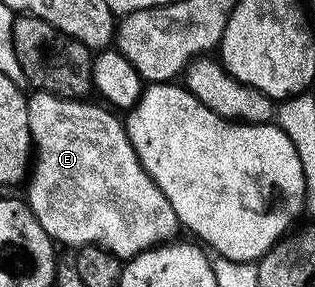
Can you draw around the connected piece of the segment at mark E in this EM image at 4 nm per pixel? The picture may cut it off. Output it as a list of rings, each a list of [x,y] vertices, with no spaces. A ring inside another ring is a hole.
[[[43,92],[29,93],[27,100],[34,165],[26,182],[26,201],[53,243],[65,242],[71,248],[100,246],[114,257],[127,260],[177,237],[176,230],[179,231],[181,225],[174,208],[170,208],[170,200],[162,196],[162,188],[158,188],[156,181],[142,168],[128,139],[125,123],[121,119],[119,122],[111,109],[91,106],[88,100],[58,98]]]

